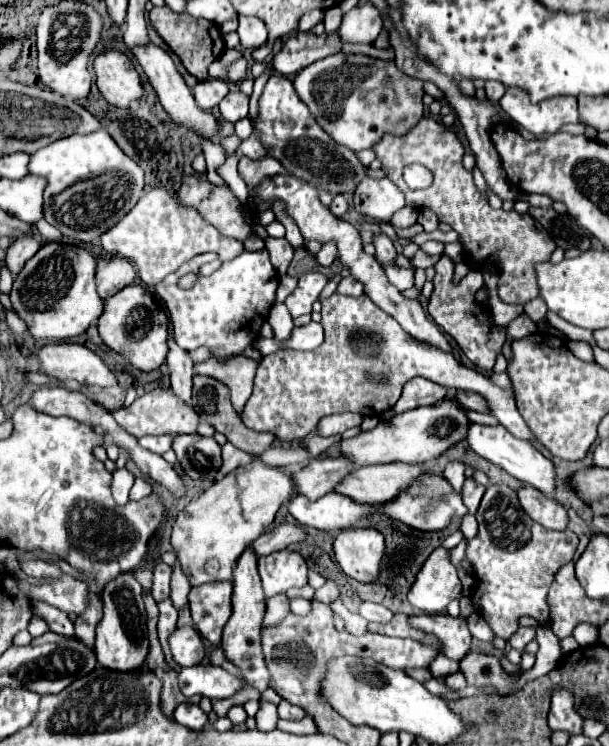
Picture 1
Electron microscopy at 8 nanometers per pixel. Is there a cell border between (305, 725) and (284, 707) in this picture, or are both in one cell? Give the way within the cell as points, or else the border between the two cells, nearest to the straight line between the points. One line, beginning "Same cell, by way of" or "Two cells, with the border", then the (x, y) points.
Two cells, with the border (280, 719), (285, 719), (288, 721), (299, 721), (301, 720), (301, 718), (304, 718), (306, 716), (306, 713)

